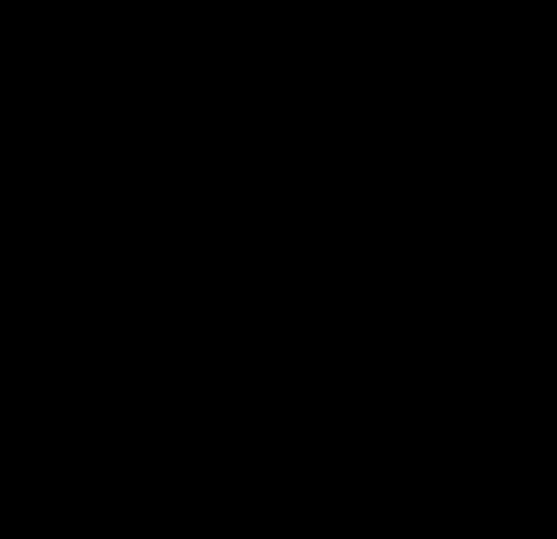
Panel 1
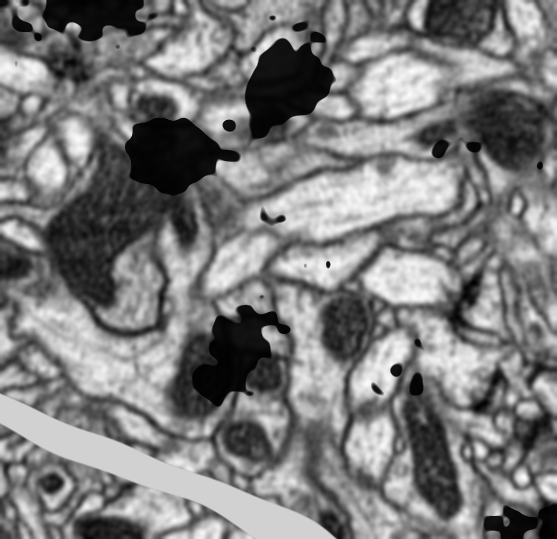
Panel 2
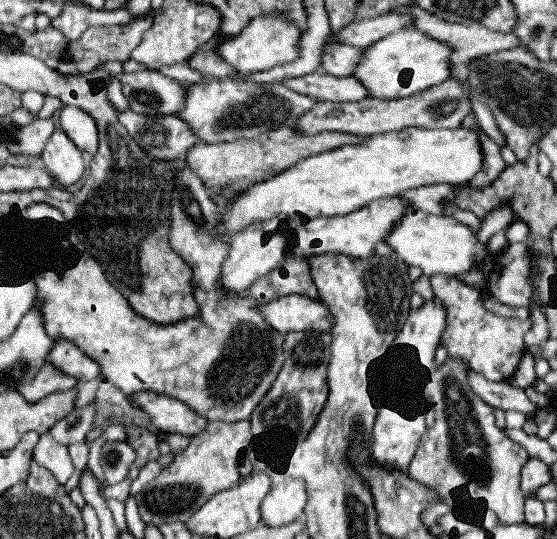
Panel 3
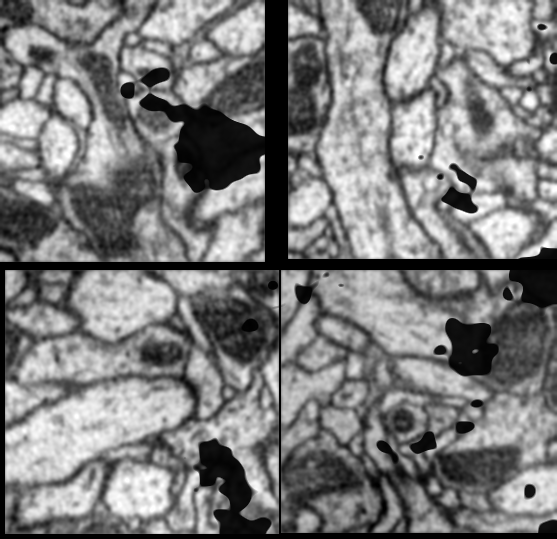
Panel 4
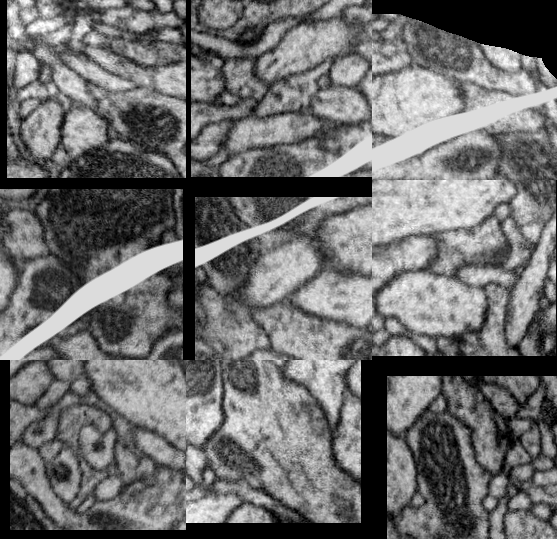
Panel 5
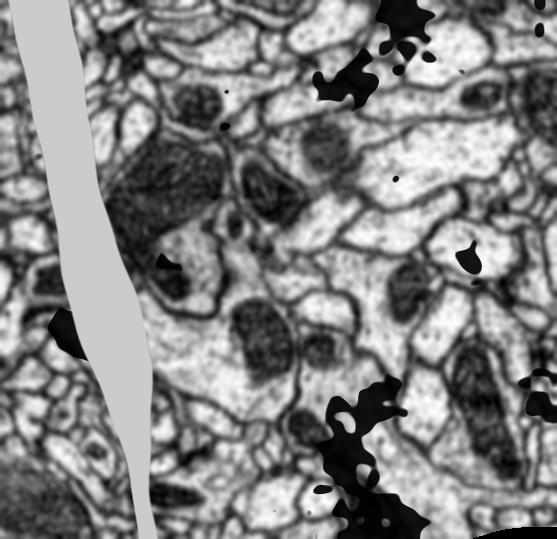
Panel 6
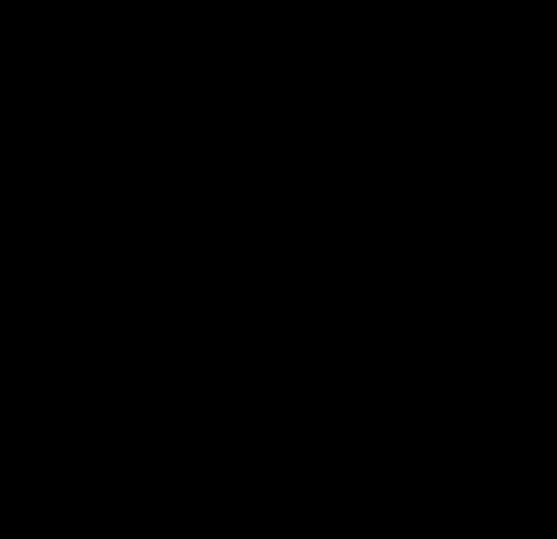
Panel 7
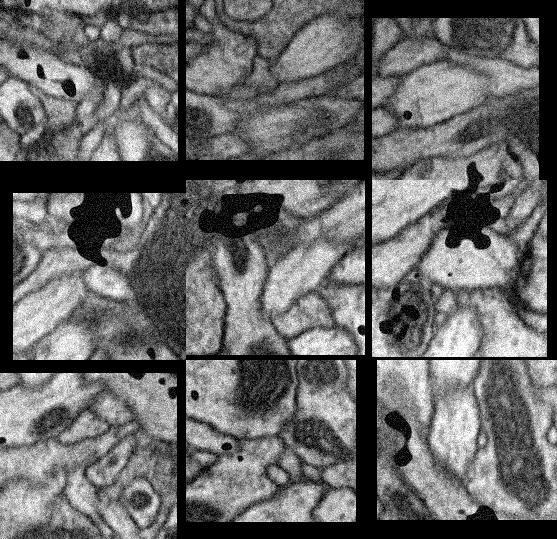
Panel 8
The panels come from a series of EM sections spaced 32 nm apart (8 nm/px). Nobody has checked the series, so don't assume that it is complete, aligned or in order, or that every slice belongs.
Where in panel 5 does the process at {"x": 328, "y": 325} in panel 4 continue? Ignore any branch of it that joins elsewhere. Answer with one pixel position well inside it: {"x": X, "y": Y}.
{"x": 64, "y": 363}

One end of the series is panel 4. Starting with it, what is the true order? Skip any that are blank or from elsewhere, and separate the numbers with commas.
4, 3, 2, 8, 6, 5

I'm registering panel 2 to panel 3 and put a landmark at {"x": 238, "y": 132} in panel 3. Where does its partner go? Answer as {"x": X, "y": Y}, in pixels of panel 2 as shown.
{"x": 242, "y": 144}

